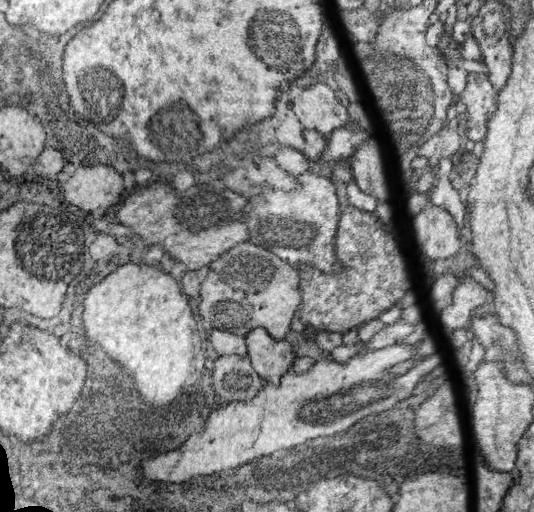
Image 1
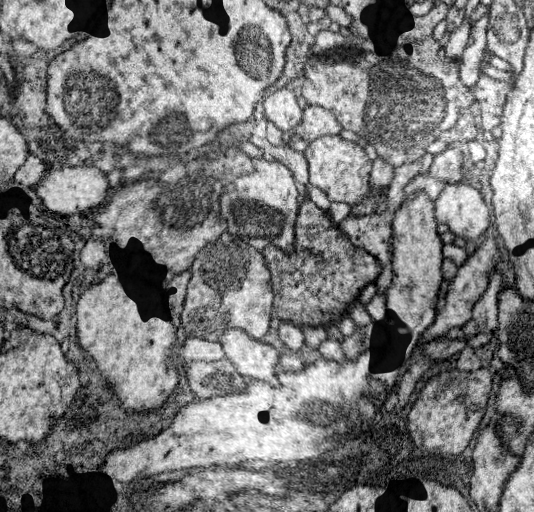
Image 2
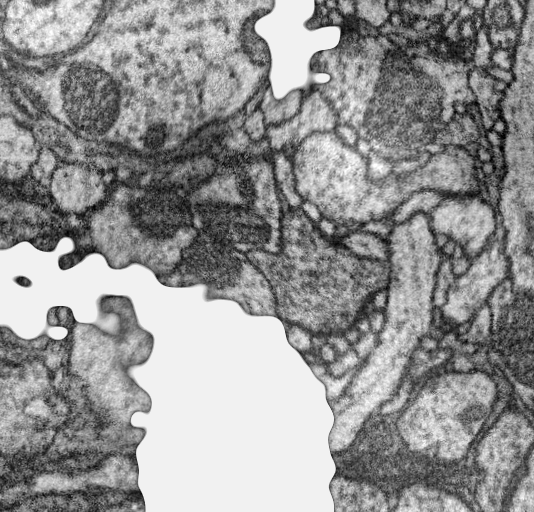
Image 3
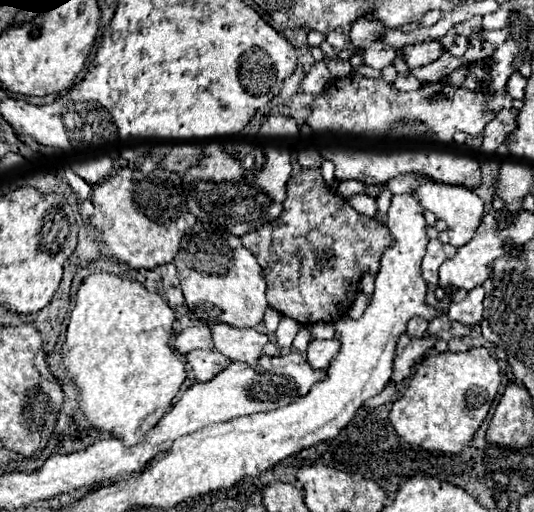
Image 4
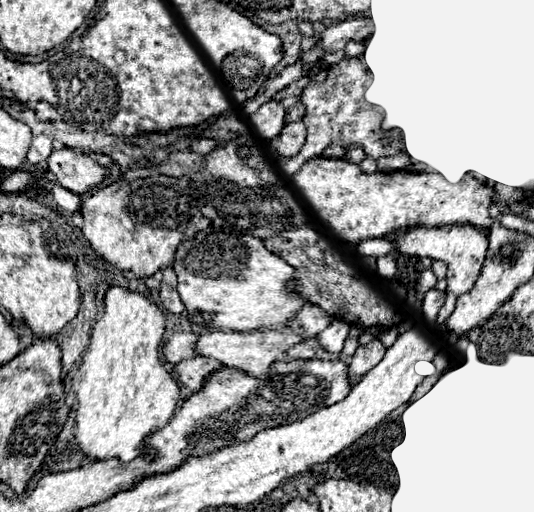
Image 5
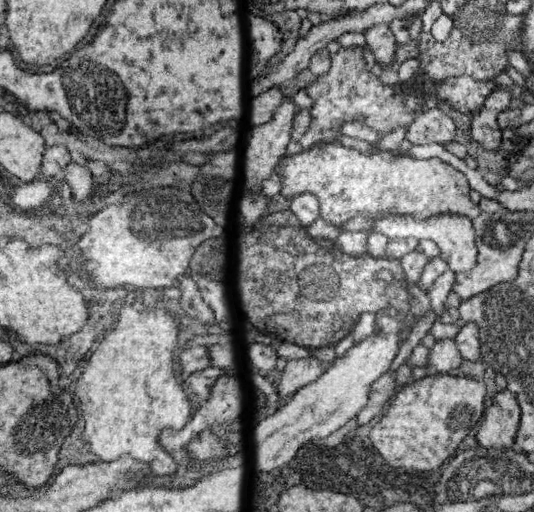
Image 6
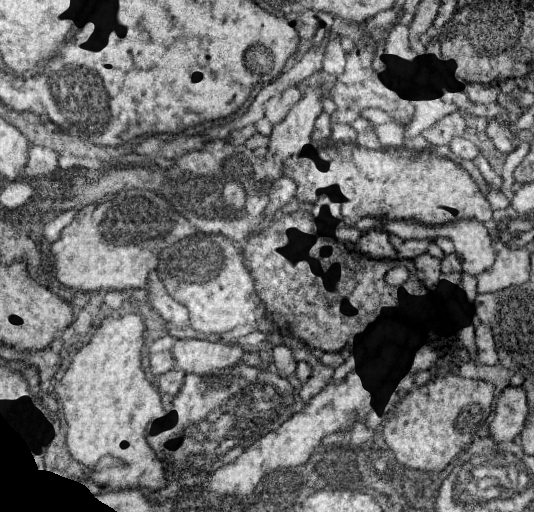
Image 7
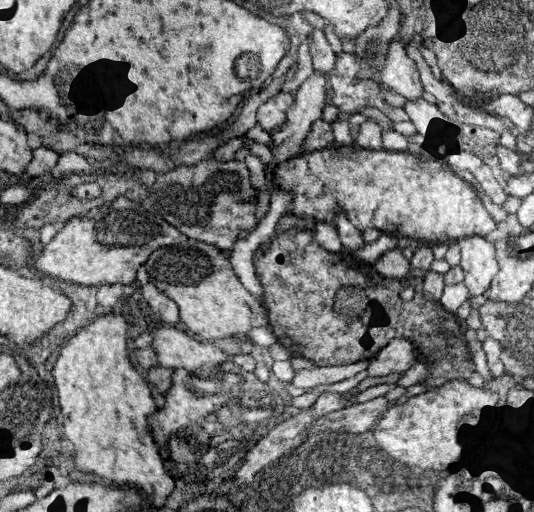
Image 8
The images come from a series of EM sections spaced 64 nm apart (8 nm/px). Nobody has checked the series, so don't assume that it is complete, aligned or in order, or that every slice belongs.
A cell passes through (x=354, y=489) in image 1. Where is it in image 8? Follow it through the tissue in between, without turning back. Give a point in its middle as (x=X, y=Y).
(x=342, y=511)

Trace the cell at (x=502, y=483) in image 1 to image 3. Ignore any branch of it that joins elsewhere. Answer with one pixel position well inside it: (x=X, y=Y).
(x=501, y=453)

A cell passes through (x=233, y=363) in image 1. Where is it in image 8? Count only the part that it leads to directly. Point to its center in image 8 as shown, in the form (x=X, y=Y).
(x=160, y=378)

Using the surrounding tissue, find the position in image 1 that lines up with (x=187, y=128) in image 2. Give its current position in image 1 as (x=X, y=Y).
(x=190, y=129)

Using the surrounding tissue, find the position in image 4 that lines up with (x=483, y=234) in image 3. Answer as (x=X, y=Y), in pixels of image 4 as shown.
(x=472, y=219)

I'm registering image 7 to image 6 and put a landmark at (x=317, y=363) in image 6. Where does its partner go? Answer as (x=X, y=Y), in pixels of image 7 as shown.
(x=336, y=363)

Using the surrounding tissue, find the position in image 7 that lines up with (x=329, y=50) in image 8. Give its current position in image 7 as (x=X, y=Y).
(x=337, y=47)

